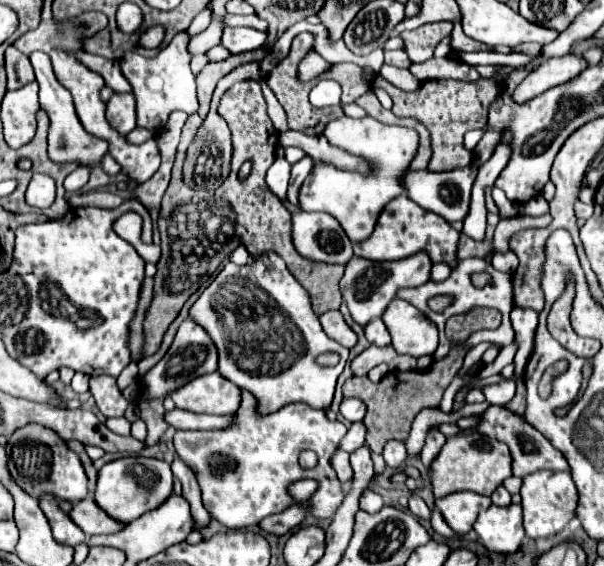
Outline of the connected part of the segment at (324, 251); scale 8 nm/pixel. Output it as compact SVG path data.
M291 213L291 239L301 257L313 263L341 263L353 257L341 225L323 213Z

